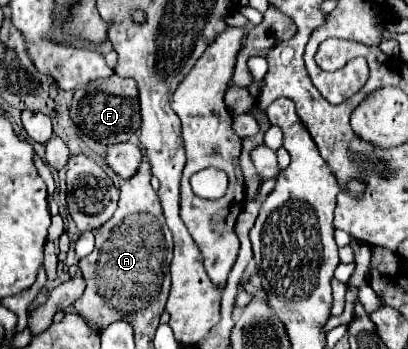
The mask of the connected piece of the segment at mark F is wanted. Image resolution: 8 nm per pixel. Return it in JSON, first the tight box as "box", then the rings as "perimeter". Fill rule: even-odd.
{"box":[70,74,140,146],"perimeter":[[[112,74],[110,78],[102,78],[90,82],[84,88],[78,88],[70,104],[70,120],[84,136],[104,146],[130,140],[132,132],[140,128],[140,104],[136,82],[132,78],[120,78]]]}

